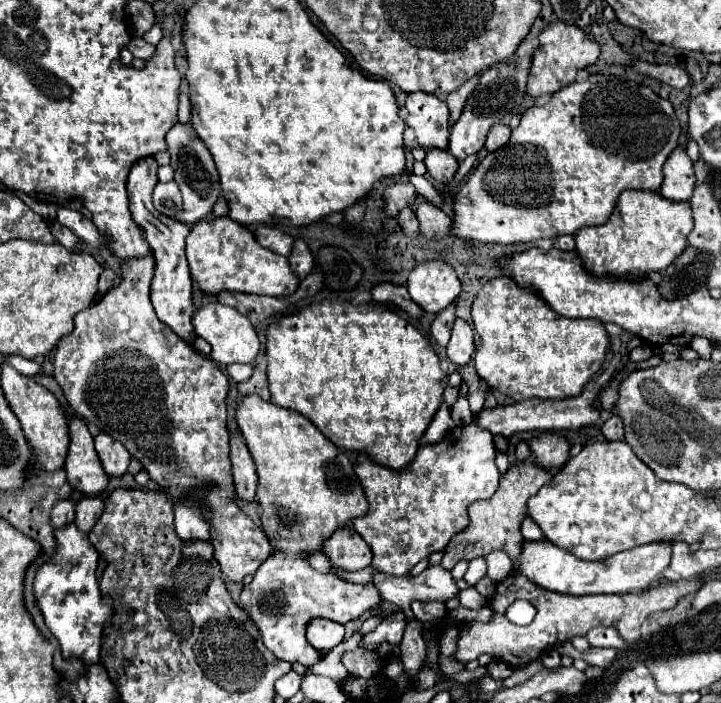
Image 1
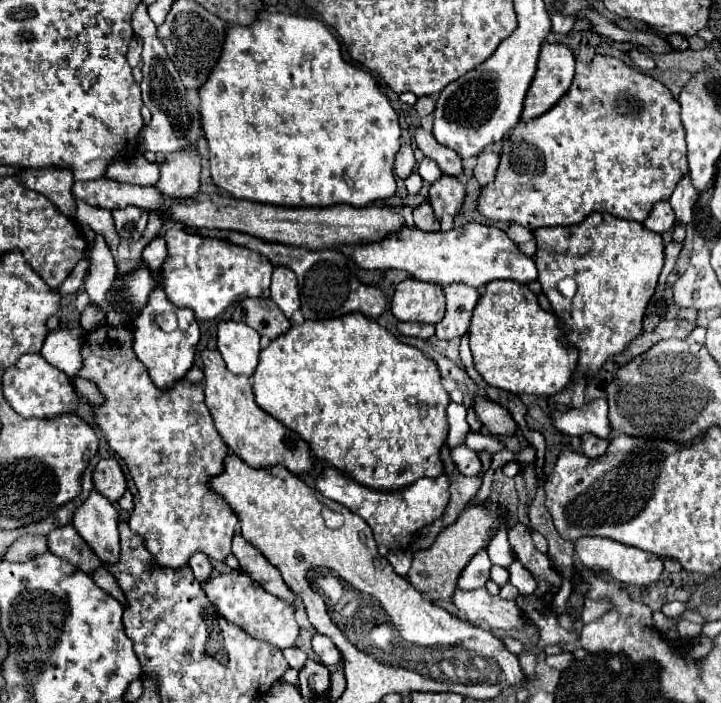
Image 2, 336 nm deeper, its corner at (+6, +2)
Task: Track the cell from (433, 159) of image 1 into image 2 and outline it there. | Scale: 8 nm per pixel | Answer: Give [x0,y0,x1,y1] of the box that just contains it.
[429,175,465,219]

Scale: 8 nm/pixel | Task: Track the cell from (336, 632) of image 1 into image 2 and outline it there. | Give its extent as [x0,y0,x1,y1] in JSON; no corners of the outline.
[313,633,341,667]

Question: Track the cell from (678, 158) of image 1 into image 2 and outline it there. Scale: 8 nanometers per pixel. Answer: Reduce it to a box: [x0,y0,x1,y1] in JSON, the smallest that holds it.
[643,201,675,235]

